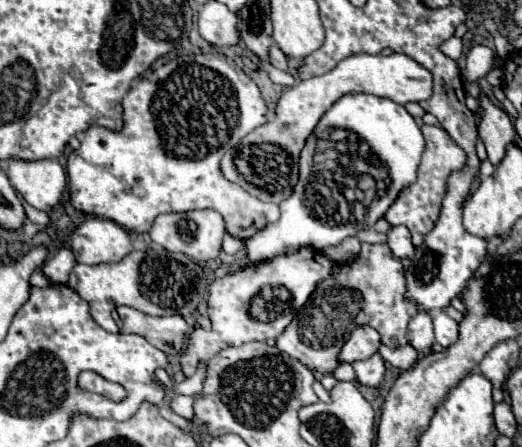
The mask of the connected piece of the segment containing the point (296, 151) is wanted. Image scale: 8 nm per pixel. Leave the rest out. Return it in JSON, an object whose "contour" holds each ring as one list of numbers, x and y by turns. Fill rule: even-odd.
{"contour":[[360,53,342,59,326,75,312,77,296,83,294,87,288,87,276,103,276,117,248,133,238,147,224,155,224,177,238,183,260,201,282,203,288,199,288,195,292,195,292,187,298,183,298,159,308,135,314,131,320,117,342,95,348,93,372,93,394,103,424,101,432,95,432,75,428,69,402,53,392,53,388,57]]}

